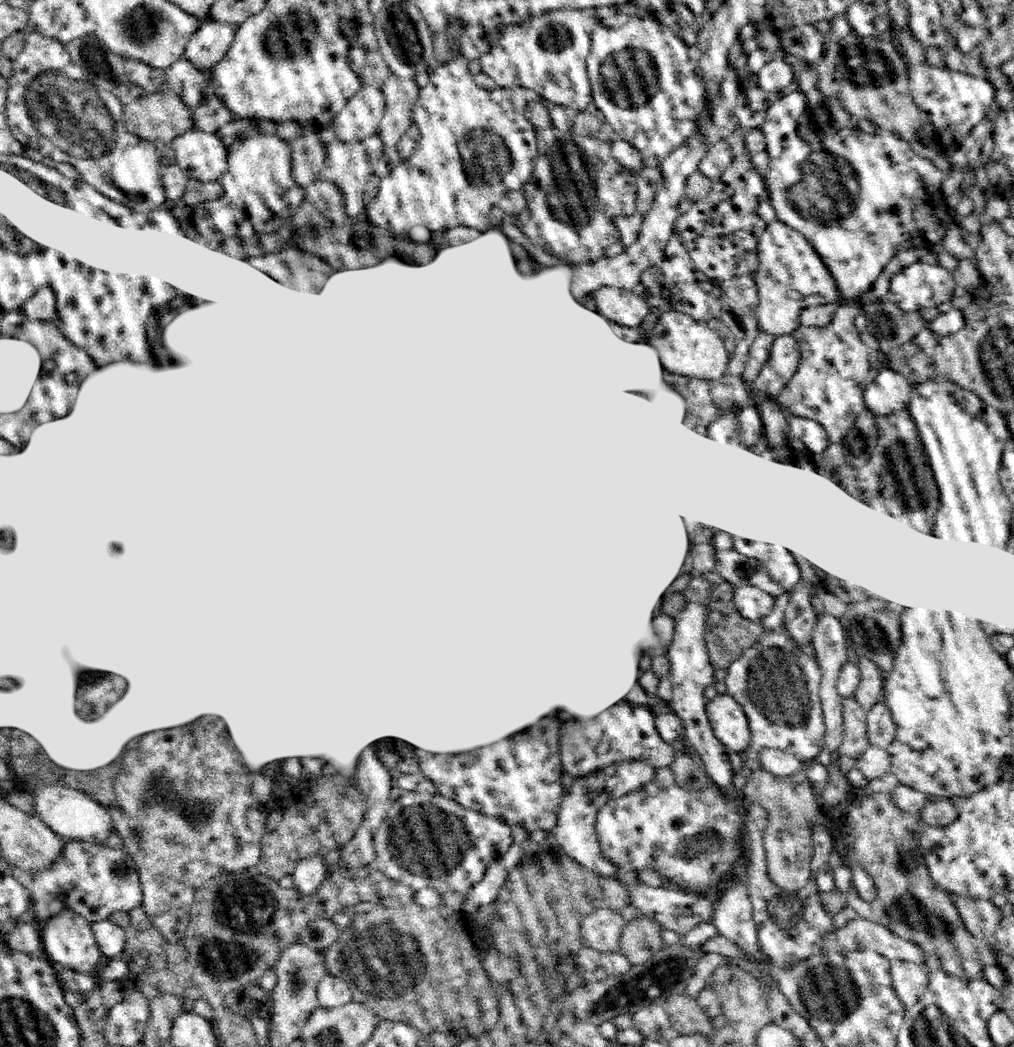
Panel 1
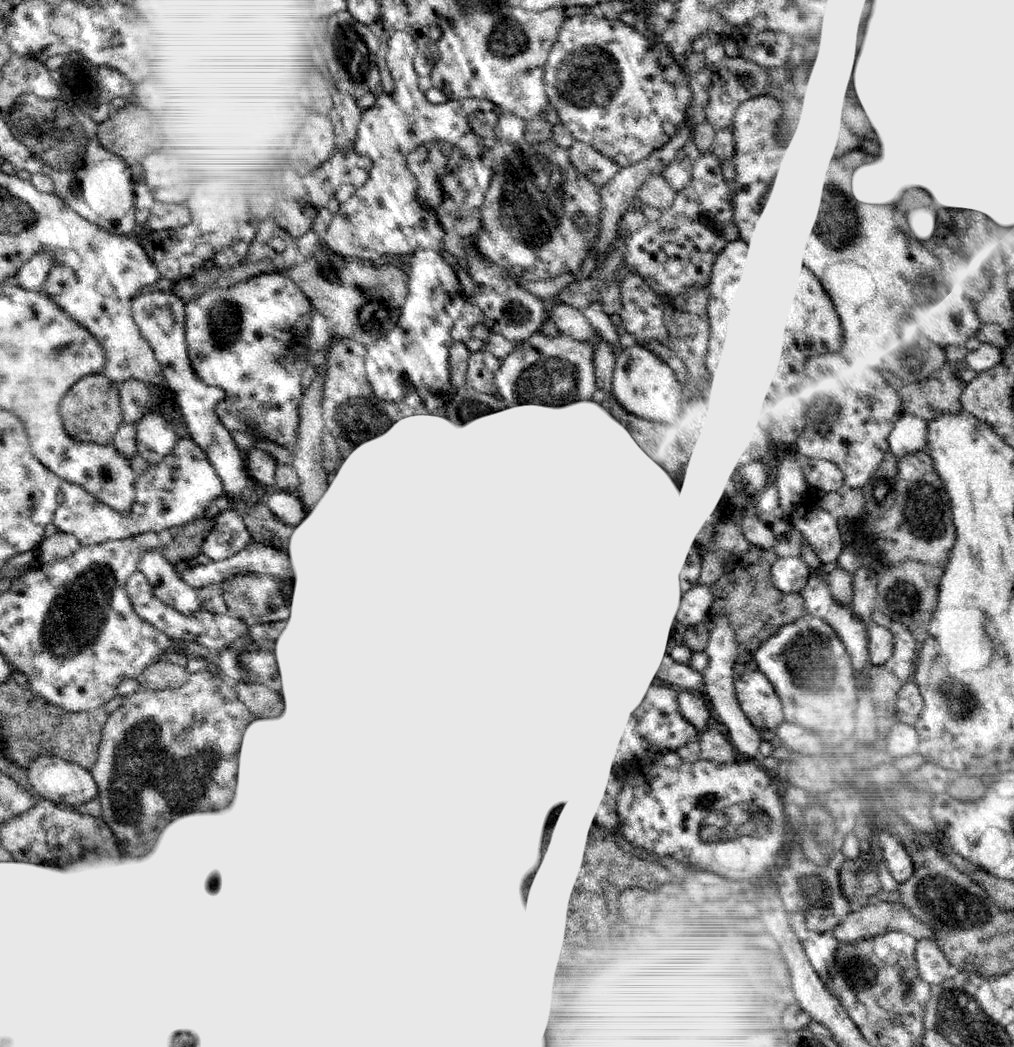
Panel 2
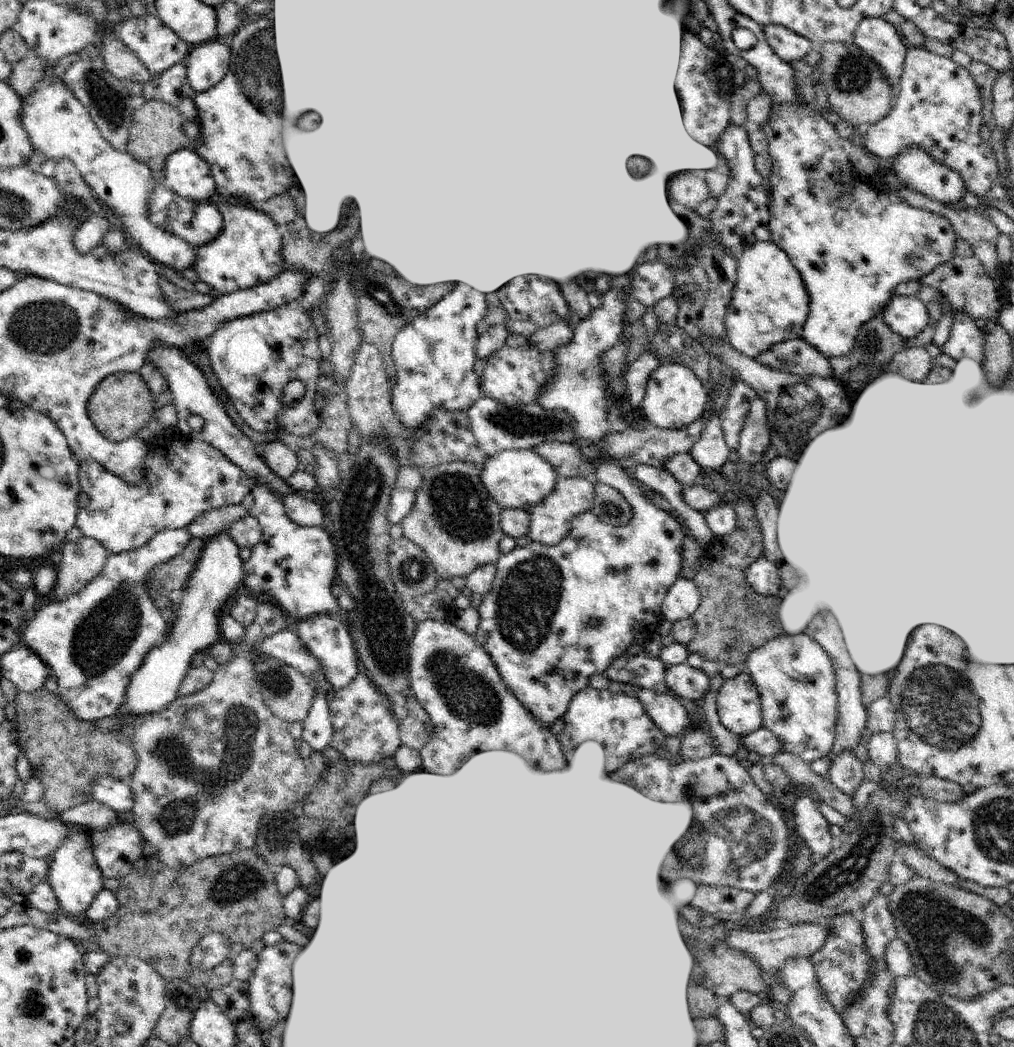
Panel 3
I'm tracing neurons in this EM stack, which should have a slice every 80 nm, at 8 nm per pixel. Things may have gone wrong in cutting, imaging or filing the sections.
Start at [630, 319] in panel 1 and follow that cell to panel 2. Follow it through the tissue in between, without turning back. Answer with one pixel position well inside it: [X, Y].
[569, 321]

